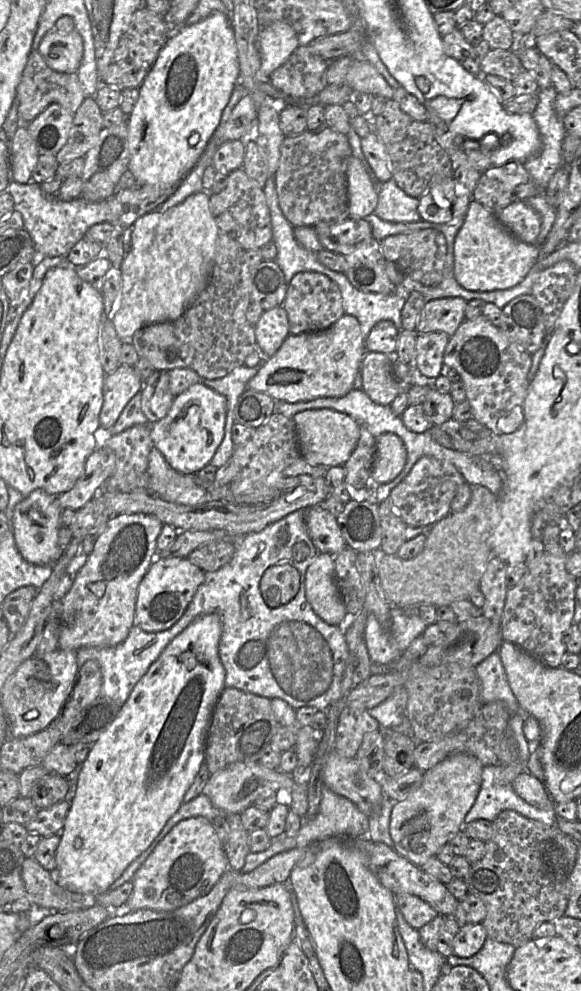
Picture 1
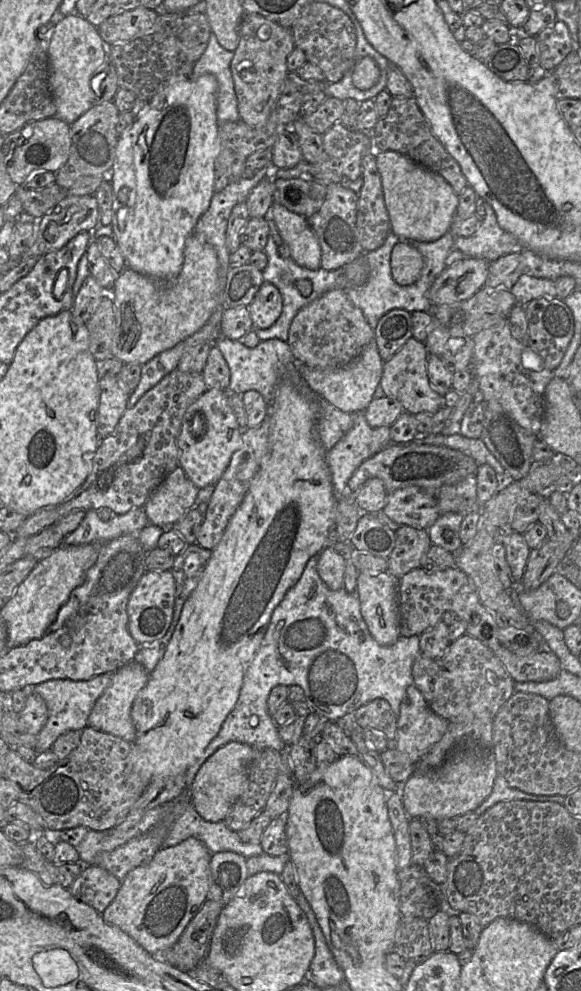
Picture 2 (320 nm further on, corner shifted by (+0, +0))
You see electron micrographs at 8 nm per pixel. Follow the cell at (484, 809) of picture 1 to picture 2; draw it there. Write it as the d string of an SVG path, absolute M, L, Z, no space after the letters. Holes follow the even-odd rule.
M497 774L492 792L481 803L481 805L474 811L478 816L481 816L486 810L499 802L512 800L526 800L538 802L555 802L562 805L565 802L565 796L561 795L533 795L522 792L516 788L511 787L506 779Z

